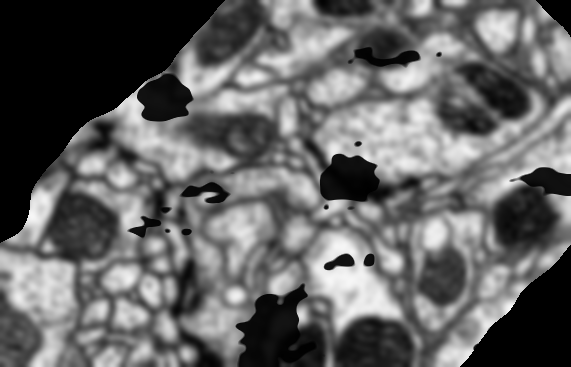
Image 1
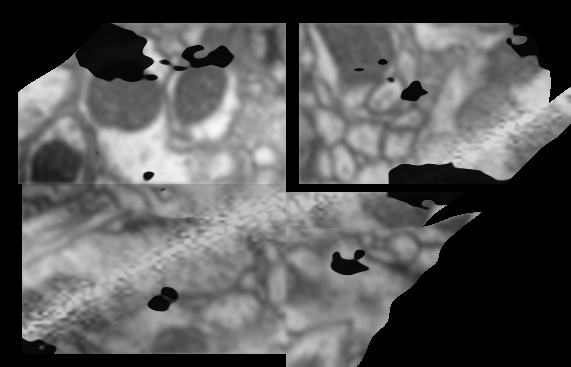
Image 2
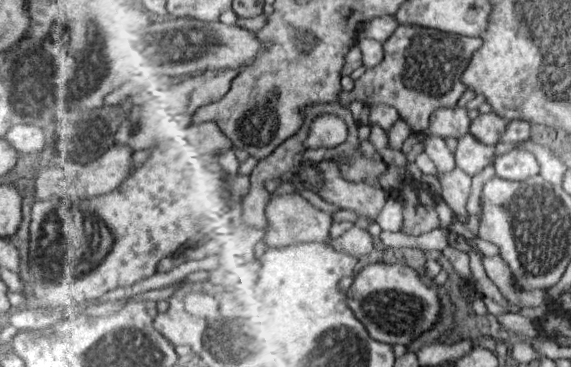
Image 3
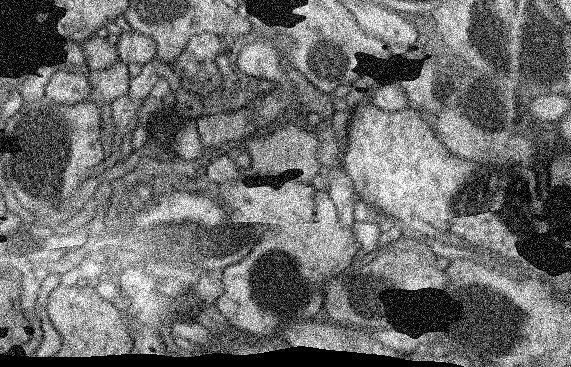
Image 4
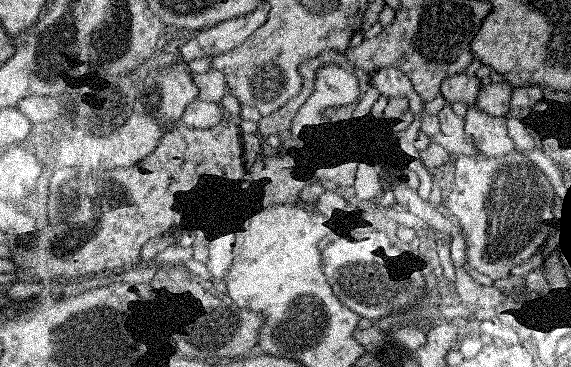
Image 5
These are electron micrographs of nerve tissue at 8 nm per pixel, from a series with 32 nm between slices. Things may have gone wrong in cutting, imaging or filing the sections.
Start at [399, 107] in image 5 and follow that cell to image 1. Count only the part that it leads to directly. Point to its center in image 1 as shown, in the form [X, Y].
[152, 244]

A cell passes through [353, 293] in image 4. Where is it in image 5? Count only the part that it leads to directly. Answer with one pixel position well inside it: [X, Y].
[204, 326]

